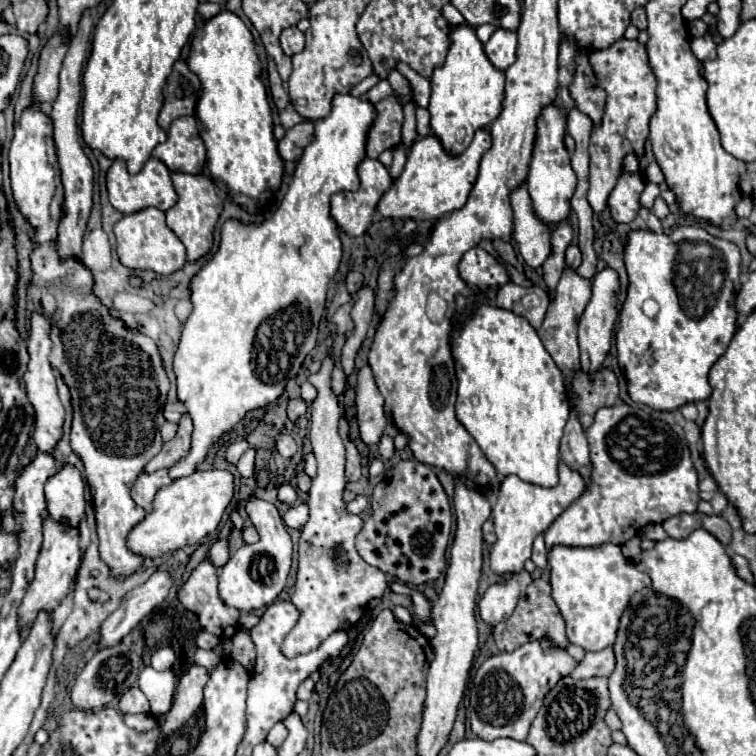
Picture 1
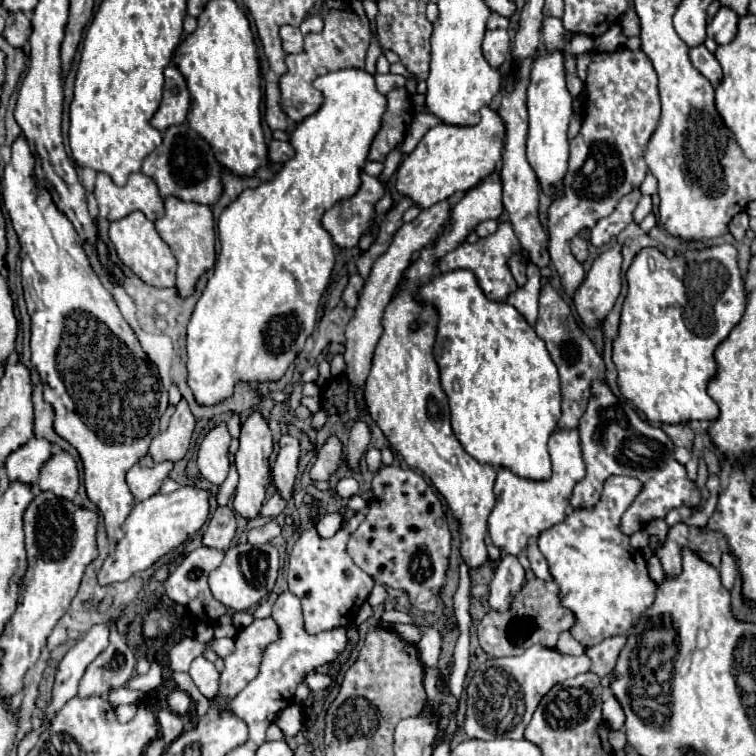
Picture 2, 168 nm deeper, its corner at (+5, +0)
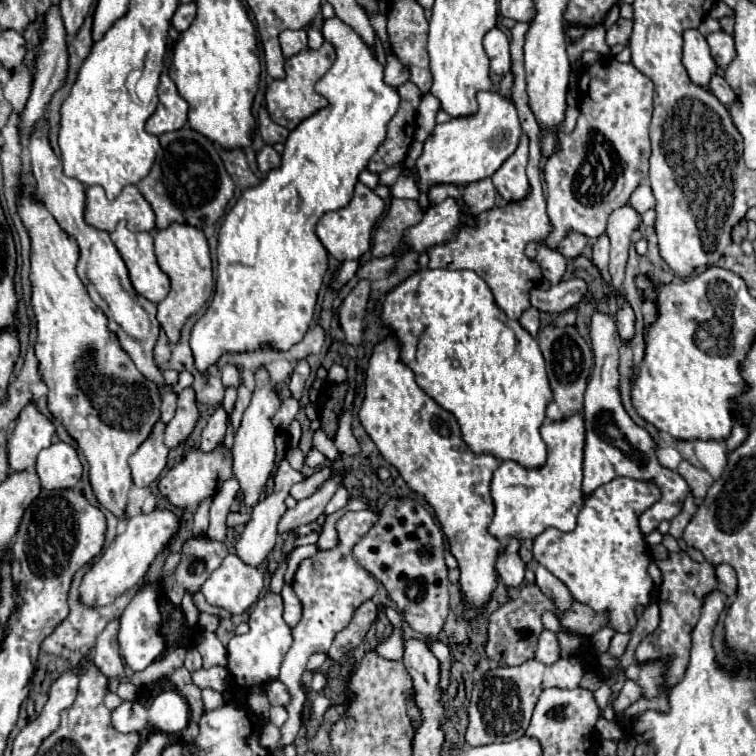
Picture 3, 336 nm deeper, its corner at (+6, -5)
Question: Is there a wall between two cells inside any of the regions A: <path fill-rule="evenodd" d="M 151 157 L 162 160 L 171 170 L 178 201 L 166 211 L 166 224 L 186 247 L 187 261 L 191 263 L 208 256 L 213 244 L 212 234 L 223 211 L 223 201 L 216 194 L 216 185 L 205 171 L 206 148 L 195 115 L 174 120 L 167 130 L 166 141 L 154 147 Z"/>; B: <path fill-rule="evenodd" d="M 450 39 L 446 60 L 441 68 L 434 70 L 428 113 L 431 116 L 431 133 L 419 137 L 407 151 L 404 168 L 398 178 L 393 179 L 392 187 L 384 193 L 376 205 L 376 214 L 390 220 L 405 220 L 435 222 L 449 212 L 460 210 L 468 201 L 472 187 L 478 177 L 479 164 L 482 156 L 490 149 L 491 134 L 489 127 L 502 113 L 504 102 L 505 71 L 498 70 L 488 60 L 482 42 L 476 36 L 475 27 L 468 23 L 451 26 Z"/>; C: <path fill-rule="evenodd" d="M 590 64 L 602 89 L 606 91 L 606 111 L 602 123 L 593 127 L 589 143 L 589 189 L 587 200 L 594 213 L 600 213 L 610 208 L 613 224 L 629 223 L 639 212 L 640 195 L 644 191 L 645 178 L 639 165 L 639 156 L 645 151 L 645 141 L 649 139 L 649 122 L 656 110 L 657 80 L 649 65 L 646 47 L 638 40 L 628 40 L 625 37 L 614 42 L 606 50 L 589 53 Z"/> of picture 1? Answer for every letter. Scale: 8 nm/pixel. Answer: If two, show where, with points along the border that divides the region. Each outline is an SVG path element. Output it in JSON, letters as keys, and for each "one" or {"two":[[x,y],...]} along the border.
{"A":{"two":[[204,171],[190,173],[174,170],[171,172]]},"B":{"two":[[487,128],[479,129],[472,136],[469,144],[457,155],[449,155],[431,132]]},"C":{"two":[[638,156],[630,151],[622,158],[619,176],[609,192],[607,205]]}}

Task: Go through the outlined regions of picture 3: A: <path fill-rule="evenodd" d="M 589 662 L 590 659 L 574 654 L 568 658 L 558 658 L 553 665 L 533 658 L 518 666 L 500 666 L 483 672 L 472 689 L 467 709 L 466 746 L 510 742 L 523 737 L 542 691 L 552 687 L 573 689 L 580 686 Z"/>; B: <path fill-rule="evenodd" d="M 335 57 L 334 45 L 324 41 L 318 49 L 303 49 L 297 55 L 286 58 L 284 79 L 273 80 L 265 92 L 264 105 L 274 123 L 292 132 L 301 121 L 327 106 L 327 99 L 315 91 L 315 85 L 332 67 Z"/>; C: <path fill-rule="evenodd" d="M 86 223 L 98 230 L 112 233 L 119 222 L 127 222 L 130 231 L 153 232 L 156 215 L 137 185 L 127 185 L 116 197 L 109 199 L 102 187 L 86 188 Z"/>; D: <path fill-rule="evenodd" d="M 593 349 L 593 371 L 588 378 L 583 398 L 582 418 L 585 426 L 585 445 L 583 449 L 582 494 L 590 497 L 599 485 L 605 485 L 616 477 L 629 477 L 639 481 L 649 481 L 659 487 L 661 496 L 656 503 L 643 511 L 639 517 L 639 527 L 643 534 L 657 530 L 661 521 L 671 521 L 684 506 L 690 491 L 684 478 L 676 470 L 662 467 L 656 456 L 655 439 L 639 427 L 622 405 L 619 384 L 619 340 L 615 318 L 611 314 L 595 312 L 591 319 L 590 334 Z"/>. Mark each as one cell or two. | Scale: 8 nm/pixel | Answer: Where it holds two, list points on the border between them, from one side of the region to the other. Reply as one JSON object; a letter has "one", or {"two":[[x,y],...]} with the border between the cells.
{"A":"one","B":"one","C":"one","D":"one"}

